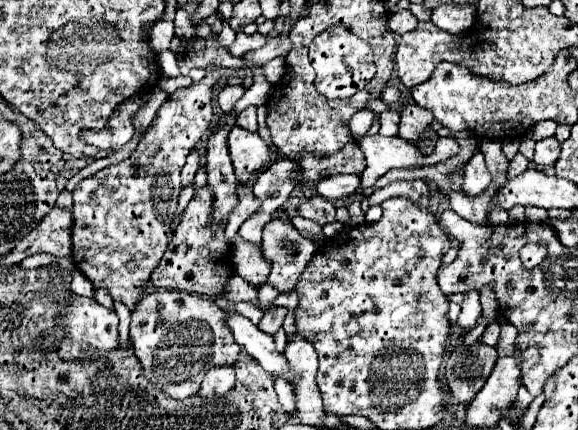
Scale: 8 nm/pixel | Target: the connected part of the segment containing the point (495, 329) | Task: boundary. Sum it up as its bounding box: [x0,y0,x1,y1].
[483,322,499,346]

